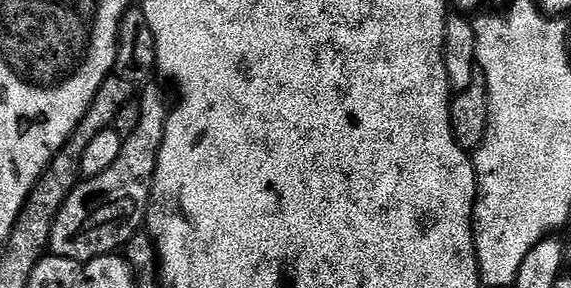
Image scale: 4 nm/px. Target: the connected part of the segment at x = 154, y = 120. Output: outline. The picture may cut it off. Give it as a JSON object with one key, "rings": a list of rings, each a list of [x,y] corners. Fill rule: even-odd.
{"rings":[[[145,87],[139,93],[140,124],[125,139],[122,154],[118,154],[114,166],[97,176],[81,179],[70,198],[66,198],[50,234],[51,255],[74,258],[83,266],[94,258],[119,253],[145,227],[148,205],[152,203],[158,154],[162,150],[170,111],[163,90],[156,87]]]}

